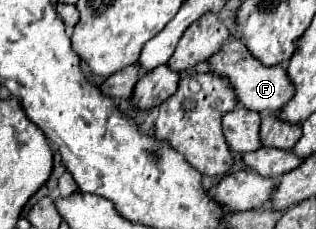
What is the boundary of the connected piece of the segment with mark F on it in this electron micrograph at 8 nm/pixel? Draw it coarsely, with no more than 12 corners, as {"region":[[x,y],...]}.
{"region":[[228,38],[210,56],[238,104],[274,114],[294,94],[282,66],[262,66]]}

